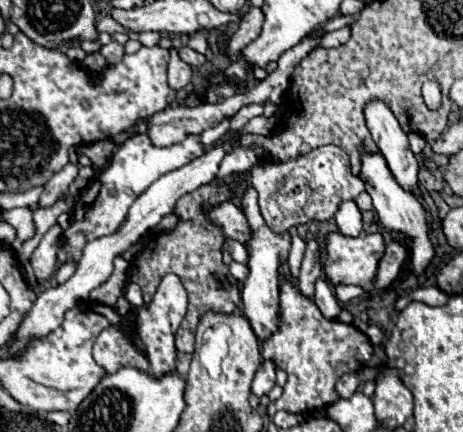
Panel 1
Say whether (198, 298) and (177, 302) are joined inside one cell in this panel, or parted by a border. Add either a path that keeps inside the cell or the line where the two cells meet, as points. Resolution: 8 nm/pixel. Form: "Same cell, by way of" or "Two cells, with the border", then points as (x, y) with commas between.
Two cells, with the border (144, 307), (149, 306), (152, 302), (153, 295), (157, 291), (161, 280), (167, 274), (176, 274), (181, 279), (188, 296), (187, 313), (181, 324)

